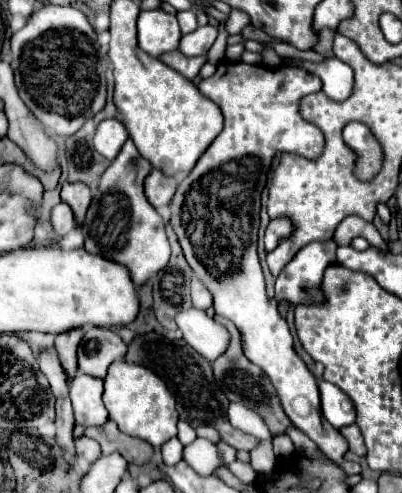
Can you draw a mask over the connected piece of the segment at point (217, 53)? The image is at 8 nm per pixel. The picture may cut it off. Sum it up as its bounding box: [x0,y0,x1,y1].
[207,16,229,65]

